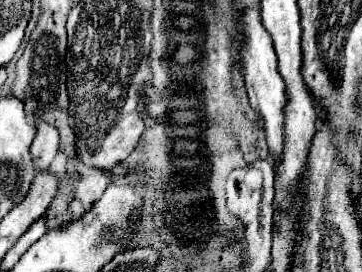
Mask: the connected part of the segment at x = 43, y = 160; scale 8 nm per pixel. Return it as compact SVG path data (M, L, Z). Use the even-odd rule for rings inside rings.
M37 124L37 134L31 142L31 160L35 170L47 170L59 152L59 132L51 124Z

